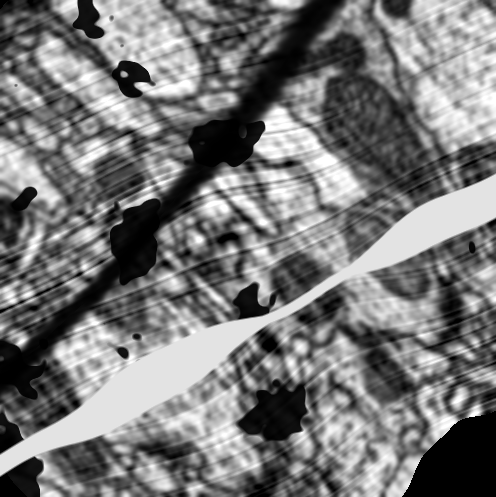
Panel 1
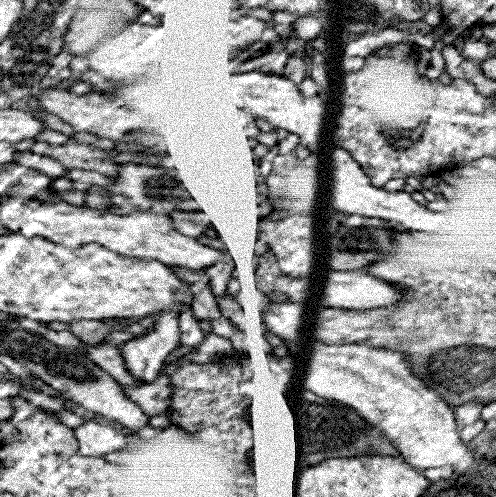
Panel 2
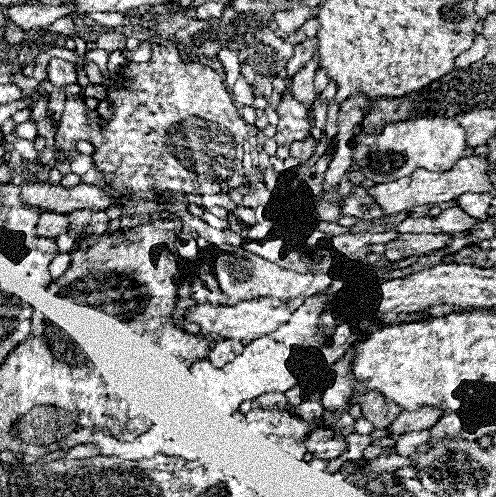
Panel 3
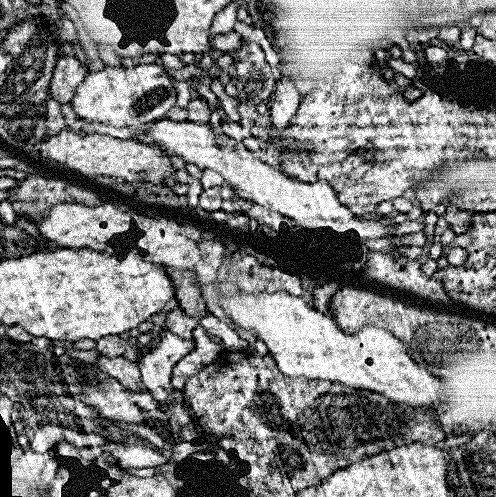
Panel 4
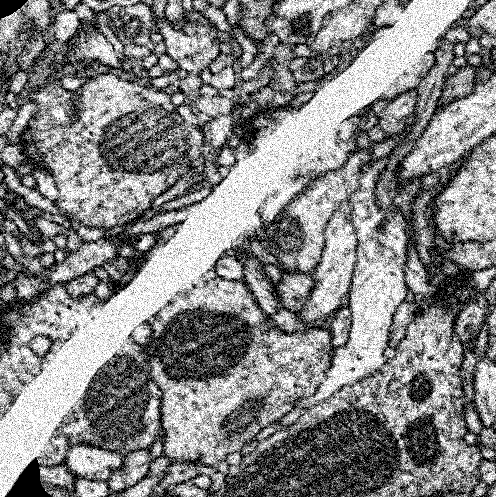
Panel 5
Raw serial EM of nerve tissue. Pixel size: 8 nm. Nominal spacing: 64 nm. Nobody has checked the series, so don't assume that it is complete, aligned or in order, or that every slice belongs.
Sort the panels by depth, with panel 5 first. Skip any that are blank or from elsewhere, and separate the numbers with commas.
5, 3, 1, 4, 2

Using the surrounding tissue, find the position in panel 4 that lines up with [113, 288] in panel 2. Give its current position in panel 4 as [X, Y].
[131, 299]

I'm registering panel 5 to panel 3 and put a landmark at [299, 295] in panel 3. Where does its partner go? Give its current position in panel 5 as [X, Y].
[342, 204]

